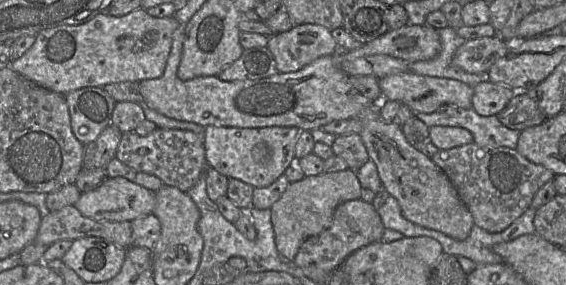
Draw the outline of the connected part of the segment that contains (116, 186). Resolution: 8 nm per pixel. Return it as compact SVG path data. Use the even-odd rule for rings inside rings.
M124 177L108 178L93 191L82 193L73 205L83 216L96 221L132 222L133 220L152 214L155 207L156 192Z

